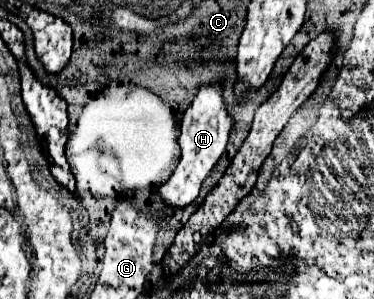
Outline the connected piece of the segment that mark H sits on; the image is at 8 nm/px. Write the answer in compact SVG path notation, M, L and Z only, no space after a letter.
M219 79L219 85L209 85L209 83L201 85L197 97L193 99L193 103L187 107L187 111L183 115L181 135L179 135L181 159L179 159L173 175L169 177L169 181L157 189L157 195L161 197L161 201L169 207L183 209L183 207L191 205L197 199L205 177L211 173L211 169L215 167L215 163L219 161L219 157L225 151L229 131L231 131L231 119L225 113L221 83L223 81Z

